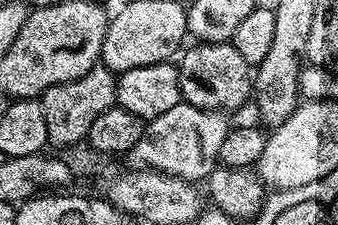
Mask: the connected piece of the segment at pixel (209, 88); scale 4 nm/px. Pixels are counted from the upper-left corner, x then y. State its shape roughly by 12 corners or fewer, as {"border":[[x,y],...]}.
{"border":[[232,43],[191,45],[176,62],[181,100],[230,111],[254,96]]}

